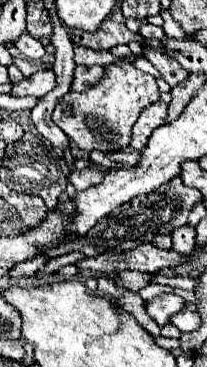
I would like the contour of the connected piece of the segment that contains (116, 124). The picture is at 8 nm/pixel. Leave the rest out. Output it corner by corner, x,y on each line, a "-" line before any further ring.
122,61
114,65
106,65
106,75
94,87
84,93
68,91
64,97
58,99
58,105
52,113
52,121
84,151
100,149
112,151
122,149
130,143
130,131
136,123
140,111
160,101
160,91
152,75
136,69
134,65

